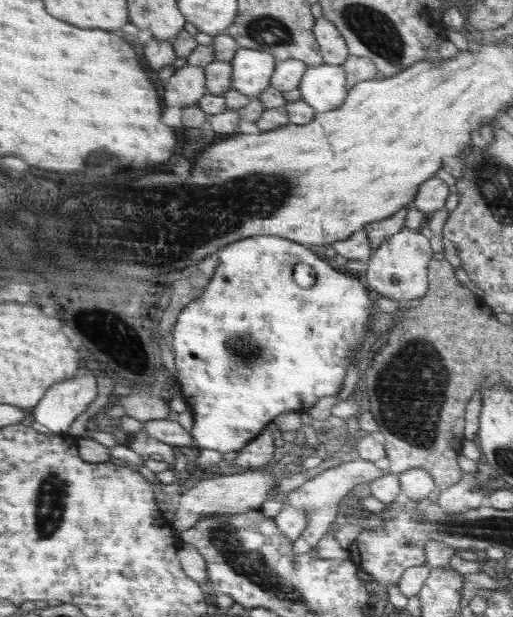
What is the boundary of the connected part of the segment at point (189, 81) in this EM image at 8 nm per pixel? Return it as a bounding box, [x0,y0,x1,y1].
[163,64,207,108]

